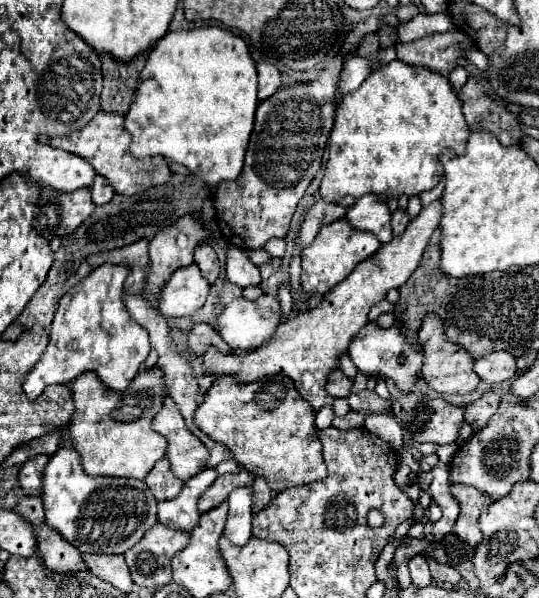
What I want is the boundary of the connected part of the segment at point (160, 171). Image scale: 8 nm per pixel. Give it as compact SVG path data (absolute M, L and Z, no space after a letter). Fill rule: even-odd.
M100 111L96 113L96 117L80 131L68 135L68 137L54 137L54 139L46 139L40 137L42 143L48 143L52 147L58 147L62 151L74 153L82 159L86 159L94 171L102 177L106 177L110 181L110 185L114 187L116 193L120 195L136 195L148 187L154 185L164 185L170 181L170 169L164 157L146 157L146 159L134 159L128 151L130 147L130 135L124 129L124 117L118 113L106 113Z

